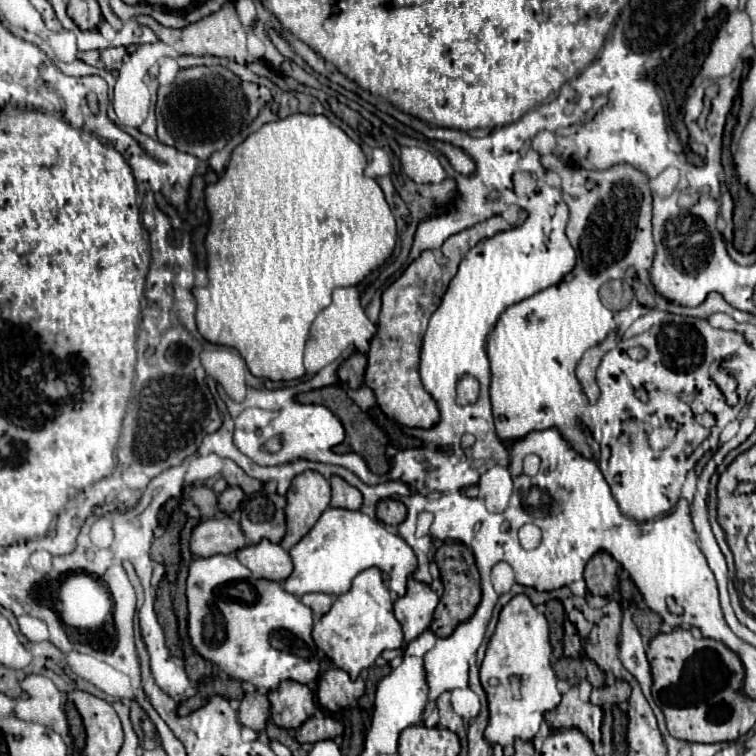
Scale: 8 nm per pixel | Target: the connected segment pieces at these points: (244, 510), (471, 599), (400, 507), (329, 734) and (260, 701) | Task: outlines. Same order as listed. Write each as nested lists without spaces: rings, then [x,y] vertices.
[[[261,492],[249,496],[239,508],[239,522],[247,544],[257,544],[263,538],[281,542],[287,530],[283,508],[285,496],[279,496],[277,492]]]
[[[443,542],[435,552],[435,562],[441,570],[443,580],[443,596],[435,608],[435,616],[431,622],[431,632],[435,636],[449,636],[459,622],[465,622],[477,608],[481,600],[481,586],[479,586],[479,572],[475,566],[473,552],[461,542]]]
[[[387,498],[387,500],[381,500],[377,504],[377,518],[387,526],[401,524],[405,520],[405,516],[407,516],[405,504],[395,500],[395,498]]]
[[[311,716],[295,730],[295,738],[299,744],[315,744],[319,740],[335,738],[339,734],[343,734],[343,724],[331,716],[323,716],[323,718]]]
[[[253,690],[247,692],[239,704],[239,720],[243,726],[253,728],[255,732],[265,730],[269,720],[269,700],[265,694]]]

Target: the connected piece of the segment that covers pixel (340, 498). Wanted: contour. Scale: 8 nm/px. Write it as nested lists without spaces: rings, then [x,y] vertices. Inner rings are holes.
[[[331,476],[331,490],[333,490],[333,496],[331,496],[331,506],[335,508],[349,508],[349,510],[359,510],[361,508],[361,492],[353,486],[349,486],[343,478],[339,476]]]

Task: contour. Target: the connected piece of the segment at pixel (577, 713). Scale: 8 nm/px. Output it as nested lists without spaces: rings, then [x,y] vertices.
[[[571,686],[571,690],[563,694],[559,708],[553,708],[545,716],[545,720],[551,722],[553,728],[579,728],[592,743],[601,740],[602,719],[602,709],[591,702],[583,702],[579,698],[577,686]]]

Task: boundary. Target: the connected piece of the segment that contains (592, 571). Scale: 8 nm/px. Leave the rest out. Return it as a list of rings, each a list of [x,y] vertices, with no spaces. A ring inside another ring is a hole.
[[[603,550],[593,554],[593,558],[585,566],[585,582],[589,592],[599,596],[611,596],[619,586],[617,568],[619,564],[613,560],[611,554]]]

